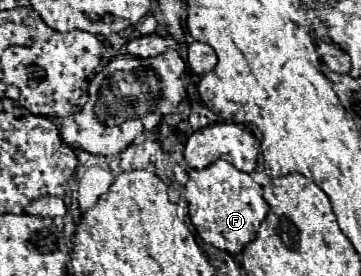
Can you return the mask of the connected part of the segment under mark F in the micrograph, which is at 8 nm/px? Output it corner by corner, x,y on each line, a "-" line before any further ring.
216,159
214,163
210,163
210,167
190,170
183,196
188,204
190,221
202,241
230,253
240,251
256,237
260,221
270,211
262,187
248,173
238,171
226,159

